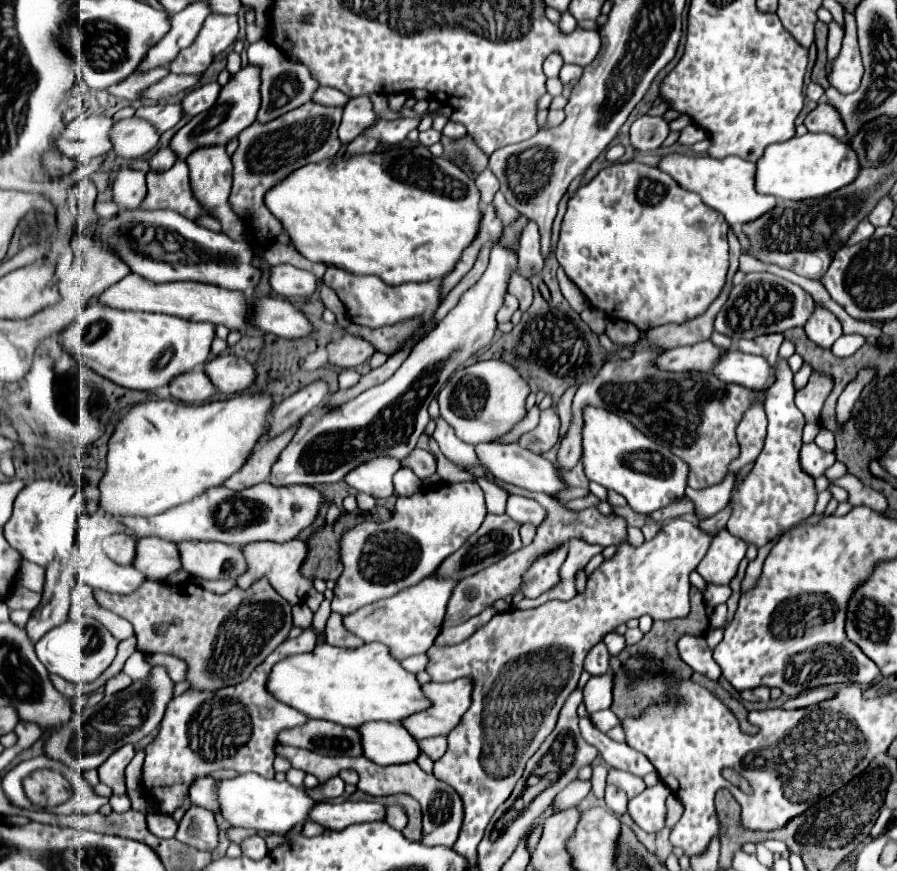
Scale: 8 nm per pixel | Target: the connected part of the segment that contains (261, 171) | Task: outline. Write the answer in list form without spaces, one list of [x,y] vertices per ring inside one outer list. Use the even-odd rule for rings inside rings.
[[[306,102],[304,106],[276,118],[272,122],[260,124],[254,122],[252,126],[244,128],[238,136],[240,146],[232,154],[234,164],[234,186],[228,198],[232,212],[244,222],[244,228],[250,234],[252,248],[268,248],[280,234],[284,234],[282,222],[278,222],[272,212],[264,206],[264,194],[288,178],[294,170],[316,164],[326,158],[332,158],[340,150],[338,140],[338,126],[342,120],[344,108],[340,106],[322,106],[316,102]]]

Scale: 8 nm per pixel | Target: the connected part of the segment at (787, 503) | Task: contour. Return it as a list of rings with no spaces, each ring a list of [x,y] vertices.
[[[778,360],[776,366],[780,374],[776,374],[776,382],[772,390],[768,390],[768,402],[764,404],[768,416],[768,436],[758,460],[754,462],[752,472],[748,472],[730,494],[732,514],[726,526],[730,534],[742,538],[748,544],[754,544],[756,548],[768,544],[782,532],[810,518],[814,514],[818,496],[814,478],[810,478],[800,466],[800,438],[806,420],[794,404],[796,388],[792,384],[792,370],[788,368],[786,360]]]

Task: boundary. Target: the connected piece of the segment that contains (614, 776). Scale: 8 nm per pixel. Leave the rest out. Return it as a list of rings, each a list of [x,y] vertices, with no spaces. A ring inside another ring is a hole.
[[[610,770],[608,772],[608,784],[622,788],[628,794],[628,798],[634,798],[636,794],[640,794],[644,790],[644,782],[638,776],[622,772],[622,770]]]

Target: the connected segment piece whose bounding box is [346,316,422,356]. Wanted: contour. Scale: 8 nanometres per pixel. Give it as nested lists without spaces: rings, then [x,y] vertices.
[[[414,316],[410,320],[402,320],[398,324],[392,324],[392,326],[382,326],[382,328],[366,328],[366,326],[358,326],[358,324],[350,324],[346,328],[346,332],[354,334],[354,336],[360,336],[360,338],[366,338],[378,352],[384,352],[388,356],[392,356],[402,344],[404,340],[408,340],[416,328],[420,328],[422,324],[422,318],[420,316]]]

